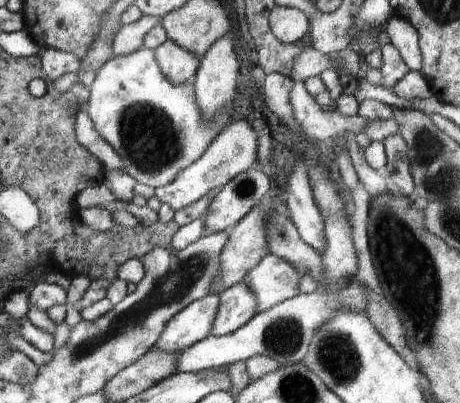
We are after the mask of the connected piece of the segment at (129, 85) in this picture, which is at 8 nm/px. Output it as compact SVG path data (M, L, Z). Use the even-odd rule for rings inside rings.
M142 48L128 56L114 57L105 62L97 71L90 96L84 109L88 112L96 132L108 142L114 152L122 158L124 170L138 183L150 188L168 186L176 180L184 168L202 158L208 146L222 134L222 126L228 122L228 116L216 116L212 122L204 122L200 108L196 104L193 82L172 84L160 70L154 49Z

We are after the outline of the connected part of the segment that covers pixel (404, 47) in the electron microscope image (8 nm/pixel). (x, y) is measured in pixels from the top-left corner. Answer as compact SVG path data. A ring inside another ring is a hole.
M391 16L385 26L388 40L398 50L404 62L411 67L419 69L421 52L419 49L419 36L416 29L408 21Z

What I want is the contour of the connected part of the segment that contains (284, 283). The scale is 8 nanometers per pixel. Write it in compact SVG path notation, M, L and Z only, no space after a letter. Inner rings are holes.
M270 253L260 259L260 264L252 268L243 278L246 286L256 296L256 313L266 312L273 306L298 296L298 282L301 275L292 264Z

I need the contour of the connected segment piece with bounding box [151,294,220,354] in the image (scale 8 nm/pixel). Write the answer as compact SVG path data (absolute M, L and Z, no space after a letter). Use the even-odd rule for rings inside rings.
M209 294L188 304L184 310L180 310L174 318L168 320L162 336L151 350L160 350L166 354L182 352L210 336L218 304L218 294Z

